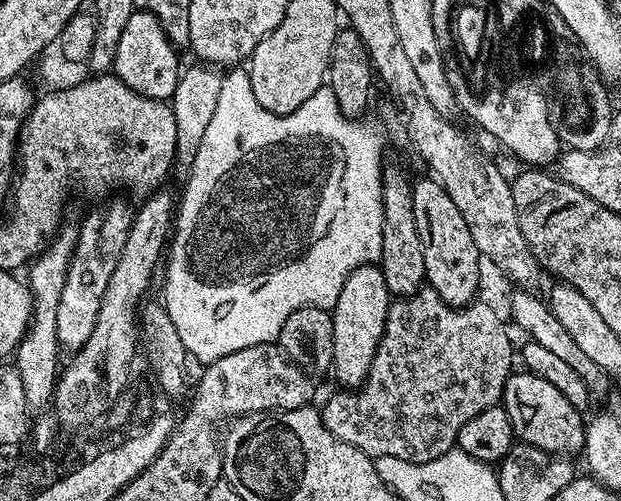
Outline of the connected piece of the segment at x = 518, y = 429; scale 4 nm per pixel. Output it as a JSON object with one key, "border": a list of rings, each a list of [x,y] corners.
{"border":[[[526,370],[512,371],[510,378],[505,382],[501,406],[509,414],[509,422],[522,443],[537,446],[556,458],[571,458],[574,457],[574,452],[575,455],[582,453],[587,429],[584,413],[575,408],[573,402],[569,402],[569,398],[565,398],[561,390],[557,390],[557,386],[545,382],[545,378]]]}

